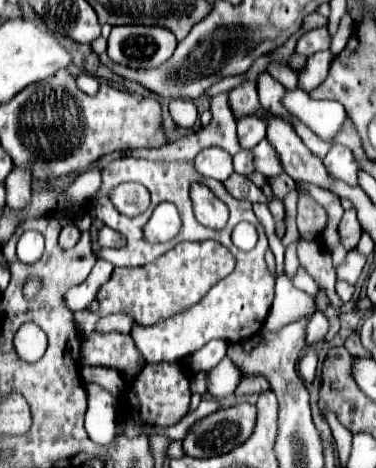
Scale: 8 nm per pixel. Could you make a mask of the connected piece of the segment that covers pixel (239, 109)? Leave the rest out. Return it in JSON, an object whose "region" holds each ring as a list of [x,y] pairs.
{"region":[[[243,81],[239,87],[229,91],[229,105],[235,117],[253,115],[261,105],[257,97],[257,81]]]}

